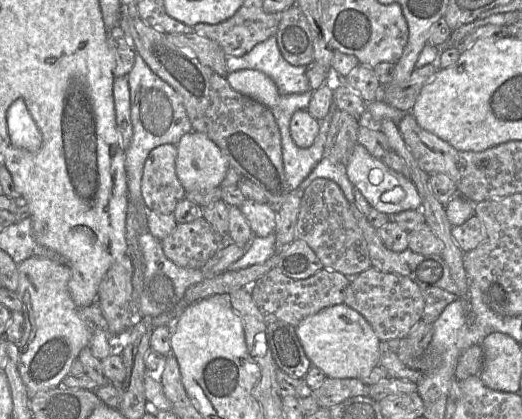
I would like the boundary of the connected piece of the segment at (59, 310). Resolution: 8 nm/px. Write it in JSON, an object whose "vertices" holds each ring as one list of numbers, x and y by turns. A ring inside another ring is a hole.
{"vertices":[[30,257,18,264,17,269,19,283,16,294,22,302,24,315,24,334,17,344,18,369,27,388,28,397,31,399,39,393,60,387,63,379,70,373,71,366,80,351,89,347,93,329,95,327,107,329,107,323,97,302,84,309,76,306,68,289,71,271,66,264,45,257]]}

